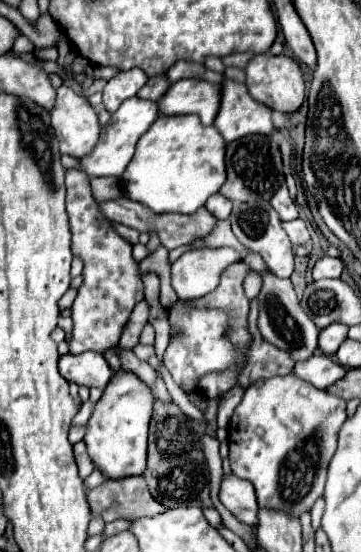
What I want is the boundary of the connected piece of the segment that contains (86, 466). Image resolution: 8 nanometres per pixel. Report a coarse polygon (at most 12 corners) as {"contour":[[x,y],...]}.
{"contour":[[83,441],[73,445],[79,477],[87,479],[93,473],[91,457]]}

